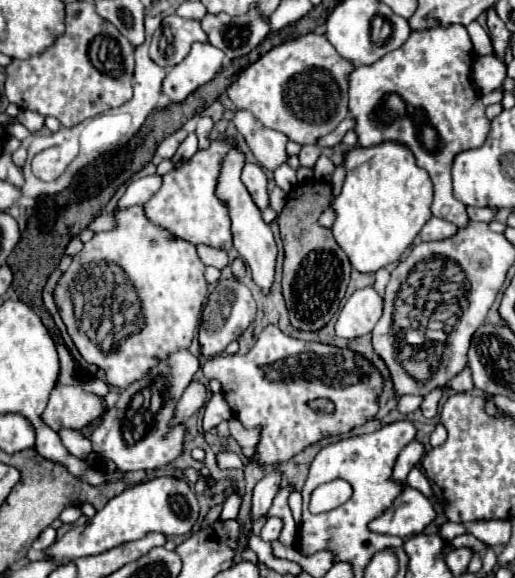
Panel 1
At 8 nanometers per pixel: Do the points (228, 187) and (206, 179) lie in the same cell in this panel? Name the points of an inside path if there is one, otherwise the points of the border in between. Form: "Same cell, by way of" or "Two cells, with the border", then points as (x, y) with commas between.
Two cells, with the border (228, 215), (227, 204), (224, 204), (224, 201), (220, 200), (219, 196), (216, 196), (216, 186), (220, 177), (222, 162), (226, 157)

